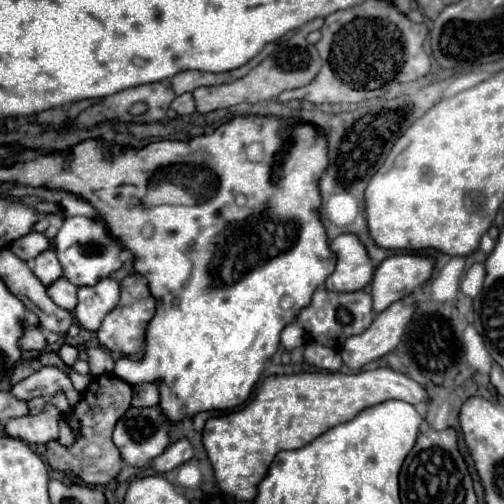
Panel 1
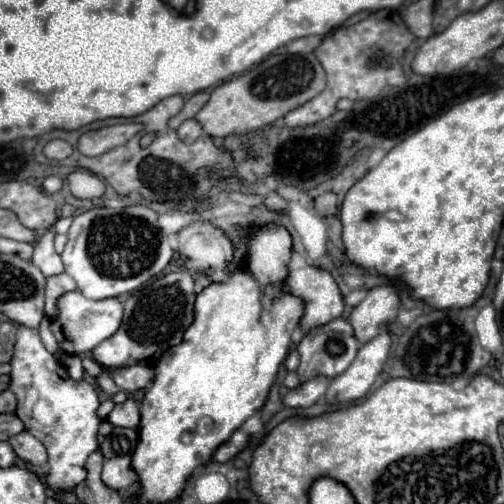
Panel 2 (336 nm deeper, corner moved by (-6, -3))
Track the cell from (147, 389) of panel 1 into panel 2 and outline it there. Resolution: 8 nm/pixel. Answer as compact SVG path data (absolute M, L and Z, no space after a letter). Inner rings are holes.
M128 398L124 404L116 404L114 410L106 416L106 420L112 426L124 426L124 428L138 428L140 424L140 414L138 414L138 404Z

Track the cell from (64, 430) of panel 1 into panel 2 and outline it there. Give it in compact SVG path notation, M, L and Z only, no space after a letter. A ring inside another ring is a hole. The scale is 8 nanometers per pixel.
M18 326L10 366L10 390L18 398L16 416L24 422L24 428L46 446L48 452L48 474L44 482L54 492L70 492L76 484L86 480L84 462L98 450L96 434L102 422L96 414L100 406L98 390L86 380L72 380L66 368L44 348L40 334L34 328Z

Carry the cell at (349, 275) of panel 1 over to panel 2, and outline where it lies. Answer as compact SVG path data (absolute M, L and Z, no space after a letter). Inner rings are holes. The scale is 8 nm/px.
M304 266L300 270L290 270L284 280L284 292L300 298L304 302L304 316L300 320L300 334L304 336L310 328L328 324L338 318L344 310L342 294L334 278L314 266Z

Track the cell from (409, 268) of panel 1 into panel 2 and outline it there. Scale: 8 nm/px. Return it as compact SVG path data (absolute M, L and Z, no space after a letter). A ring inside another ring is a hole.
M376 286L368 290L366 298L352 310L350 324L360 344L370 342L384 326L396 320L400 298L394 286Z

